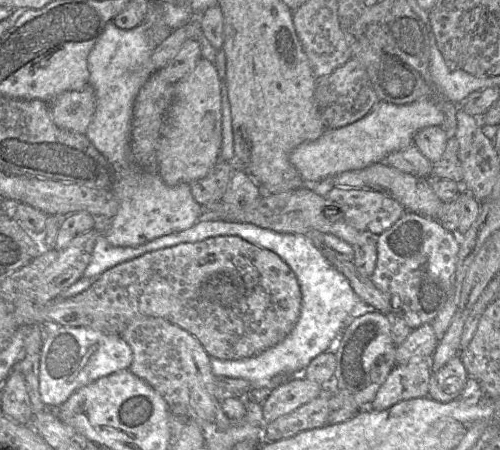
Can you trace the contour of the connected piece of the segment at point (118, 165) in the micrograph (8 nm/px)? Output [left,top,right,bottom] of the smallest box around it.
[86,20,204,247]

